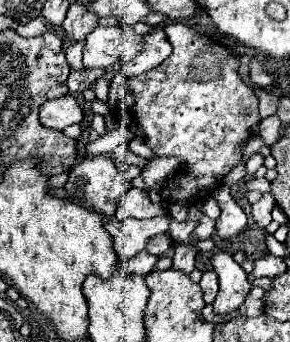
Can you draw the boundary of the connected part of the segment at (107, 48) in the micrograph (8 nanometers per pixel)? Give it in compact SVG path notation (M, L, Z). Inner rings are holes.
M98 26L88 34L84 44L84 68L108 68L124 56L128 46L128 58L134 58L142 52L142 34L136 34L132 28L116 26Z

